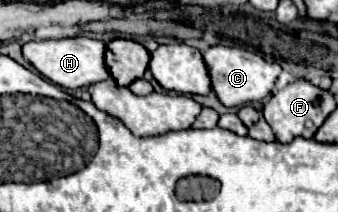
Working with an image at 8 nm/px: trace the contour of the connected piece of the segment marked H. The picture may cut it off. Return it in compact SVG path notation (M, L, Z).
M76 36L76 38L64 38L64 40L40 40L40 42L28 42L24 44L24 58L48 80L54 84L76 90L76 88L86 88L90 84L102 82L110 78L110 72L104 62L106 54L106 44L102 40L92 40L86 36Z

